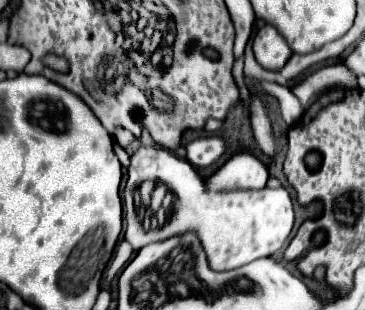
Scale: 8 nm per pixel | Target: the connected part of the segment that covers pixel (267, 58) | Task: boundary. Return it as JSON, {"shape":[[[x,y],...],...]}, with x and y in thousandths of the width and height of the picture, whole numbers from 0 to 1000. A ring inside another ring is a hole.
{"shape":[[[737,77],[710,90],[693,129],[693,168],[699,168],[704,200],[737,226],[775,219],[797,181],[797,155],[786,148],[781,123]]]}

